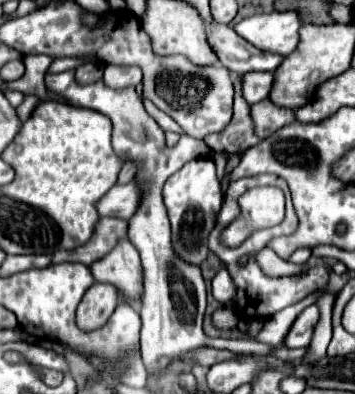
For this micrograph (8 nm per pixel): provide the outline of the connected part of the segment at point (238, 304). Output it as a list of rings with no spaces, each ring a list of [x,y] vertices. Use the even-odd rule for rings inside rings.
[[[261,174],[261,176],[253,176],[253,178],[241,178],[237,182],[231,182],[231,186],[227,188],[227,194],[225,194],[225,202],[235,202],[241,194],[245,194],[247,190],[251,190],[253,186],[279,186],[283,192],[285,192],[285,200],[287,200],[287,210],[285,210],[285,218],[281,224],[273,226],[273,228],[263,228],[263,230],[255,230],[243,244],[239,244],[237,248],[225,248],[225,244],[221,244],[221,232],[225,230],[225,226],[229,226],[235,218],[237,218],[237,208],[221,208],[219,216],[217,216],[217,226],[213,228],[211,236],[209,236],[209,248],[211,252],[215,252],[221,262],[225,262],[227,270],[231,272],[233,276],[233,282],[237,286],[237,296],[233,298],[233,310],[239,318],[269,318],[273,316],[275,312],[291,306],[291,304],[297,304],[299,300],[303,300],[307,294],[319,290],[321,286],[325,286],[329,282],[329,276],[327,276],[327,268],[323,266],[315,266],[311,268],[307,274],[301,274],[301,278],[267,278],[261,268],[257,266],[257,262],[253,258],[247,258],[245,266],[239,264],[239,258],[241,256],[251,256],[255,252],[259,252],[261,248],[267,246],[267,242],[275,236],[283,236],[283,234],[291,234],[295,232],[297,228],[297,214],[293,210],[293,204],[291,204],[291,194],[289,194],[289,188],[287,188],[287,182],[279,176],[267,176],[267,174]]]

